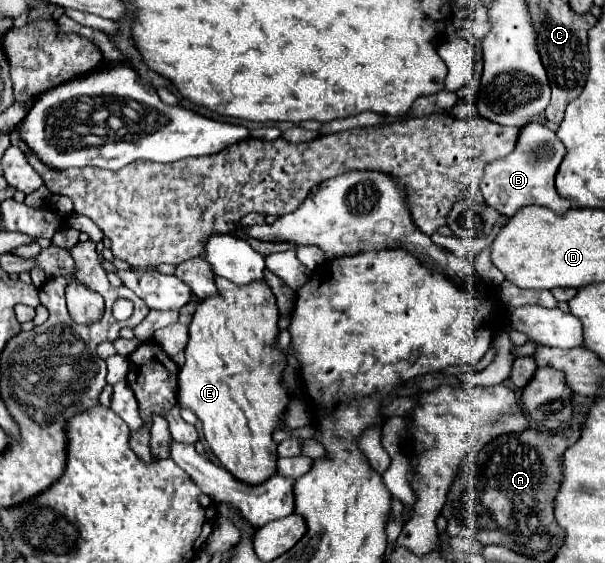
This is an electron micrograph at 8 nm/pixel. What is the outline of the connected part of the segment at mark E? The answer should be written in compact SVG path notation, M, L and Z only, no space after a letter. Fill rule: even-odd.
M215 277L217 295L203 299L189 323L189 343L185 347L185 365L179 369L179 393L177 403L181 409L189 409L203 423L203 435L219 463L235 475L239 481L257 485L275 475L277 445L271 439L273 429L281 425L281 413L285 411L289 397L281 387L281 373L285 369L285 355L279 353L273 343L279 333L275 295L265 279L251 281L249 285L233 285L229 279Z

